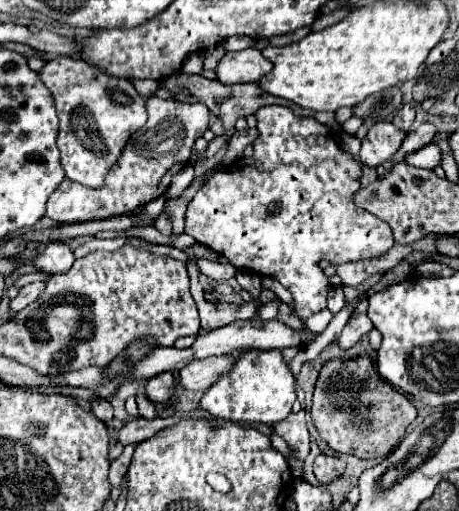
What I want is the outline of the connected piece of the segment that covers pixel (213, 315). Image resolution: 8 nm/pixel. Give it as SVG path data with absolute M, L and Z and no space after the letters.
M188 261L186 263L188 267L188 275L190 275L190 293L198 305L198 311L200 311L200 325L204 329L218 329L218 327L224 327L224 325L230 325L238 319L252 319L256 317L258 309L260 309L260 279L252 273L252 301L248 303L220 303L220 301L206 301L204 293L202 293L202 285L200 285L200 271L196 267L194 261Z

